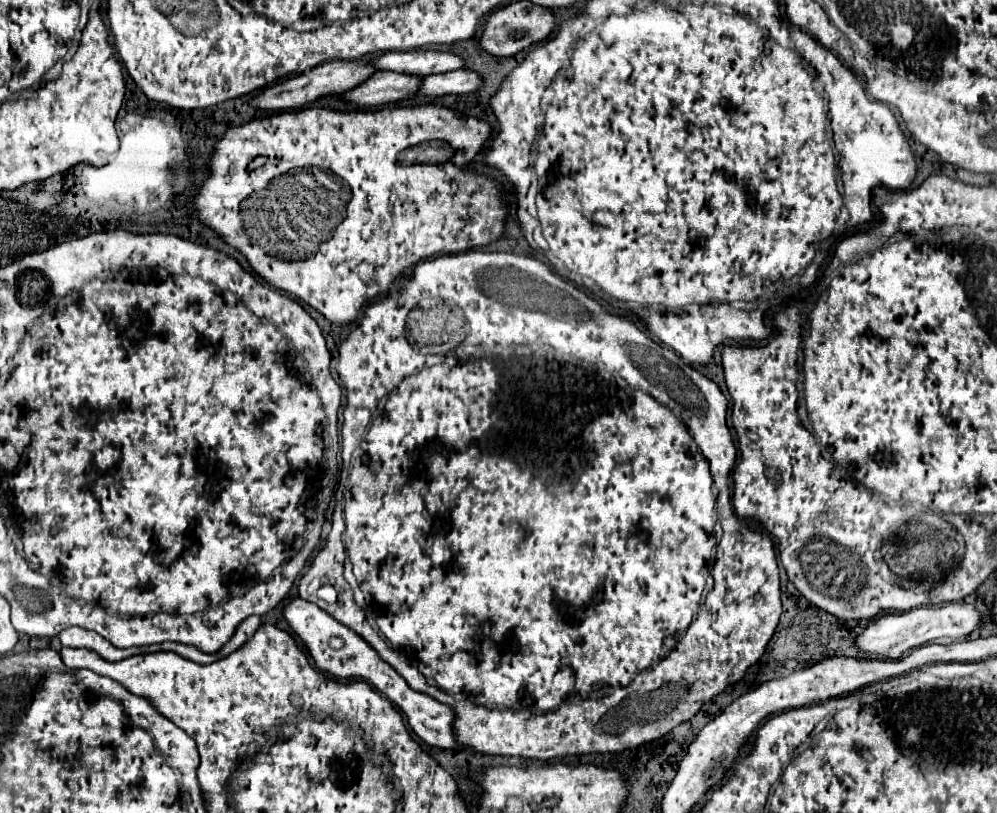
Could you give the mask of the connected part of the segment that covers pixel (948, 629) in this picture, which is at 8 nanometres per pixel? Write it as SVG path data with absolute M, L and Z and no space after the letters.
M948 603L942 607L916 607L916 609L906 611L906 613L884 613L884 615L880 615L860 635L856 635L854 645L860 651L866 651L866 653L876 655L880 659L900 659L908 649L916 649L916 647L932 643L940 637L970 635L978 625L980 625L978 611L972 605Z

